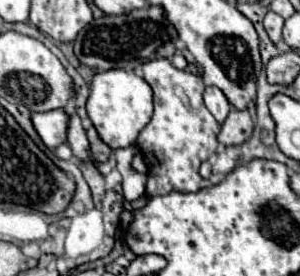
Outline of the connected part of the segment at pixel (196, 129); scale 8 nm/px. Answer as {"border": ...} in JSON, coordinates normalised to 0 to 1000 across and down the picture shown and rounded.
{"border":[[[510,217],[477,232],[477,283],[510,319],[510,428],[457,493],[463,551],[497,580],[497,630],[483,688],[503,710],[550,710],[563,696],[657,696],[697,674],[670,645],[663,601],[723,551],[730,442],[677,377],[683,304],[670,275],[630,254],[590,254],[563,217]]]}

